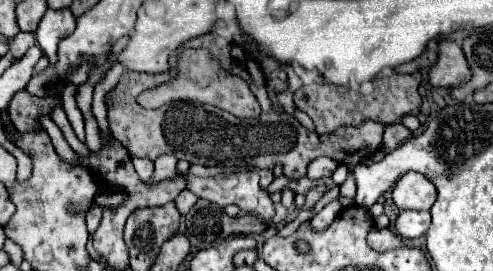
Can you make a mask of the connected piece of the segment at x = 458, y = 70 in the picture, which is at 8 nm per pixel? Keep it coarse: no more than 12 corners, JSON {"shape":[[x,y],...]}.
{"shape":[[439,40],[429,72],[437,88],[469,80],[469,64],[455,42]]}

